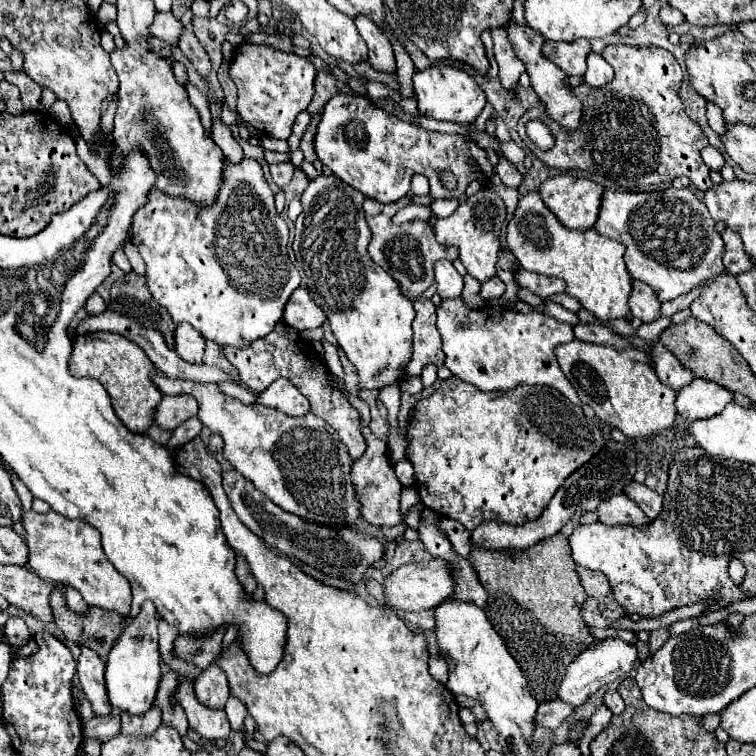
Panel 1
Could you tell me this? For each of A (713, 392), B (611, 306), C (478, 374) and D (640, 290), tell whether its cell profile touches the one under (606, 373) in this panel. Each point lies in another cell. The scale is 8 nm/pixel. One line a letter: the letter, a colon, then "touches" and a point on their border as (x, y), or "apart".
A: touches (675, 405)
B: apart
C: touches (562, 370)
D: apart

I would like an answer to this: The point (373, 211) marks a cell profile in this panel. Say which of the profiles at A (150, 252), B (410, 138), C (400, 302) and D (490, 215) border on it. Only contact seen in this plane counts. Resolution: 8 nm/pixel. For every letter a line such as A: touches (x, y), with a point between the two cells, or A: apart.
A: apart
B: touches (387, 203)
C: touches (374, 261)
D: touches (443, 243)

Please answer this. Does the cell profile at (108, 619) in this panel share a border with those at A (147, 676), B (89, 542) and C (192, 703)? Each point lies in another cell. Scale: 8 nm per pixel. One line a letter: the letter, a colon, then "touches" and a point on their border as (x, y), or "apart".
A: touches (116, 639)
B: touches (109, 610)
C: apart

